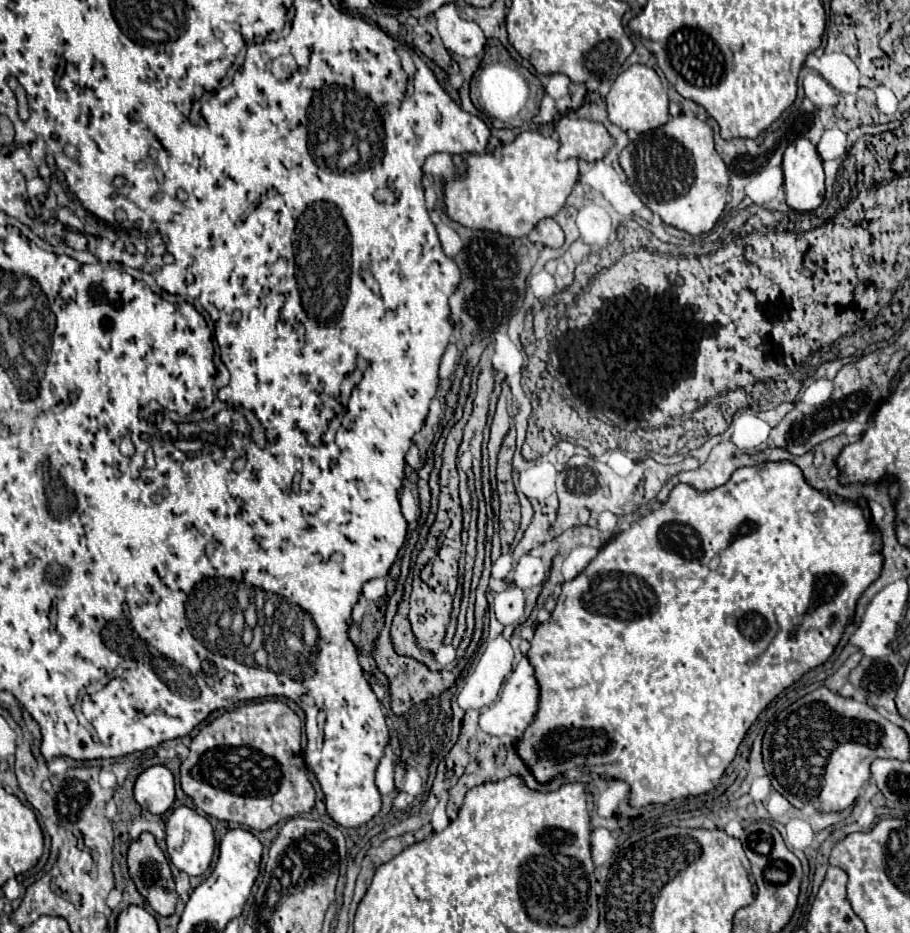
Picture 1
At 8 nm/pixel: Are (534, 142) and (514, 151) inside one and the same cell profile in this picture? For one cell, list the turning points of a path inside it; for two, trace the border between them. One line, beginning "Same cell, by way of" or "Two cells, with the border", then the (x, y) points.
Same cell, by way of (524, 143)

